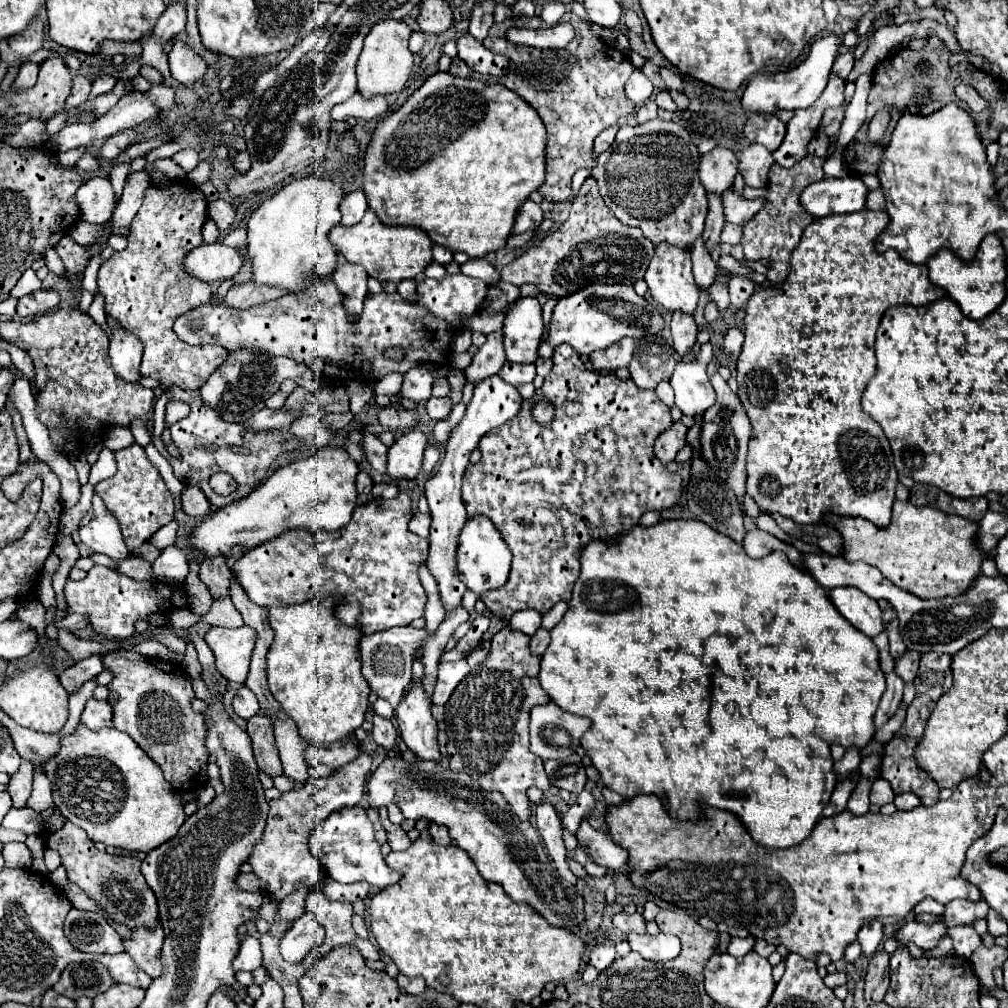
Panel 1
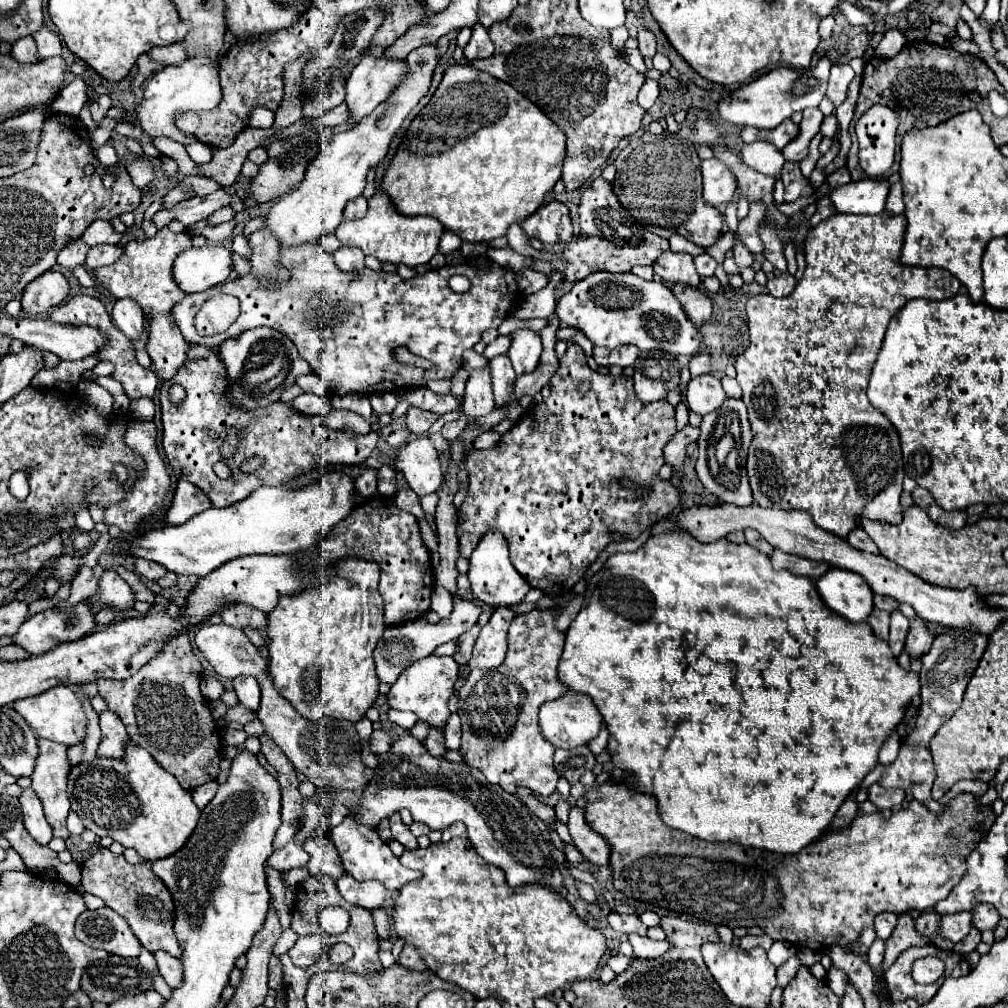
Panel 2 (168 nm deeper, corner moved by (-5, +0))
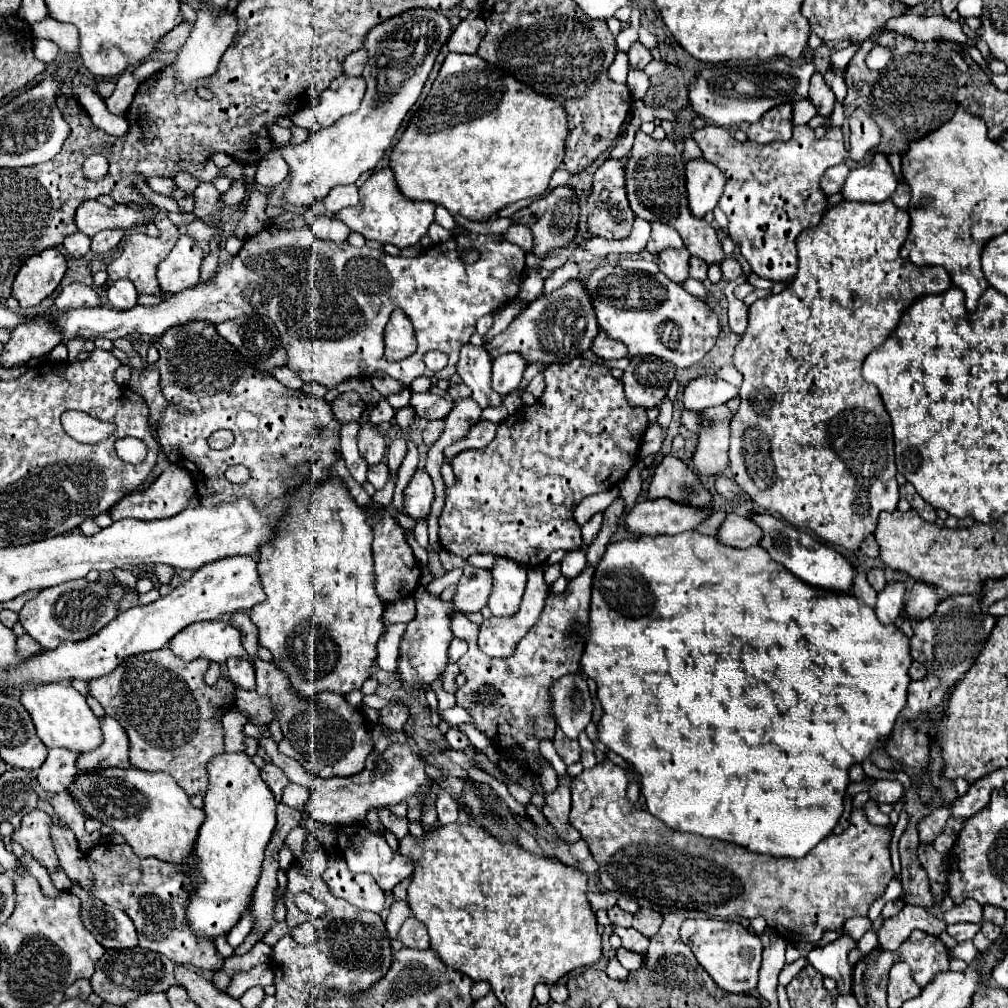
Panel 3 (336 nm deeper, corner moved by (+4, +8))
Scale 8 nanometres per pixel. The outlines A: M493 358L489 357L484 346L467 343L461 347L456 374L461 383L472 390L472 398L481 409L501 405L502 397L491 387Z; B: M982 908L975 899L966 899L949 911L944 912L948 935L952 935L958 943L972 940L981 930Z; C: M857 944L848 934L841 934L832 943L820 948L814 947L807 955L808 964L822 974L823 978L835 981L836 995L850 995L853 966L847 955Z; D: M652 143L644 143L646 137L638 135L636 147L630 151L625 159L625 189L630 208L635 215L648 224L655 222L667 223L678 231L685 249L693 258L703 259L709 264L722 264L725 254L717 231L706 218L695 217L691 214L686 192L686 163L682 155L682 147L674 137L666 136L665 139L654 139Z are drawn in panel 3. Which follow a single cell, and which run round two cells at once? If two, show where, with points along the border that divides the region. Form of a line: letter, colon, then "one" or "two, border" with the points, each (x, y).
A: one
B: two, border (980, 924), (965, 921), (947, 925)
C: one
D: one

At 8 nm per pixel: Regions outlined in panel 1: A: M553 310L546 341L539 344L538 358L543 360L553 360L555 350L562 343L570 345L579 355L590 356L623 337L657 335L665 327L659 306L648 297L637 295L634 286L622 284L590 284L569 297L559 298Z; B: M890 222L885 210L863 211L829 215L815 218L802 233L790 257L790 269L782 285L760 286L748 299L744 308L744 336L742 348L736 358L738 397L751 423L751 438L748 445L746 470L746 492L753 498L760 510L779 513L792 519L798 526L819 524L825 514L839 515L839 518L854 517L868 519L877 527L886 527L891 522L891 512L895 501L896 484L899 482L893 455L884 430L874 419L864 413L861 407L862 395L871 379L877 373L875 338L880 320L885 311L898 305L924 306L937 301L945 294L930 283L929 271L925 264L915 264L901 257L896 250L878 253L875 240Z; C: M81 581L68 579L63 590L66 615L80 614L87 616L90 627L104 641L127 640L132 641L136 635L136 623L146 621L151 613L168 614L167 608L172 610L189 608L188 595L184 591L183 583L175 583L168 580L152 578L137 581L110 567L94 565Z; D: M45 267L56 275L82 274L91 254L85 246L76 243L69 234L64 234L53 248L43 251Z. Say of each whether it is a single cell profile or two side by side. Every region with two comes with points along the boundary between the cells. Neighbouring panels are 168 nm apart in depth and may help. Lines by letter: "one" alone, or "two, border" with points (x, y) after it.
A: one
B: one
C: one
D: two, border (52, 248), (57, 253), (67, 274)

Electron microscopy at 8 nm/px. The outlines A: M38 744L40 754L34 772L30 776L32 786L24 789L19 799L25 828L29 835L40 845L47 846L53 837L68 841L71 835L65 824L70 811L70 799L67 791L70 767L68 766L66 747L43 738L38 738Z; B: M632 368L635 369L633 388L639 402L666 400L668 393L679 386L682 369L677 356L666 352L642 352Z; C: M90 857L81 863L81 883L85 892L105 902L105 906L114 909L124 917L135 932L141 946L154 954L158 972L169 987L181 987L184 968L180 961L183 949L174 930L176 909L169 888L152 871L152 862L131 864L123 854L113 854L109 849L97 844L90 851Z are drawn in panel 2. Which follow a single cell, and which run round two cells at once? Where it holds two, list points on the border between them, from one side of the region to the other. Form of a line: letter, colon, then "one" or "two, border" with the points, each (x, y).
A: two, border (29, 788), (38, 797), (43, 808), (43, 814), (54, 836)
B: one
C: two, border (154, 954), (158, 950), (163, 950), (179, 958)

